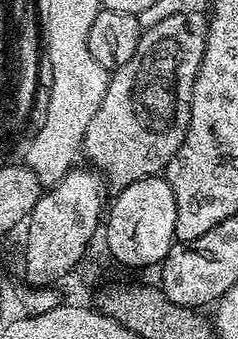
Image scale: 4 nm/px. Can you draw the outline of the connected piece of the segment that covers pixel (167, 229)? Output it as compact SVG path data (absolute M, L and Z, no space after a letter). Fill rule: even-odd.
M155 176L153 178L145 178L144 180L136 180L136 184L128 184L124 189L117 191L113 195L114 203L109 203L108 213L105 215L104 223L108 230L108 248L110 249L109 257L115 258L122 266L154 266L157 267L166 259L166 253L170 251L171 246L174 245L176 239L174 233L176 232L176 196L172 196L172 188L167 184L165 177Z

